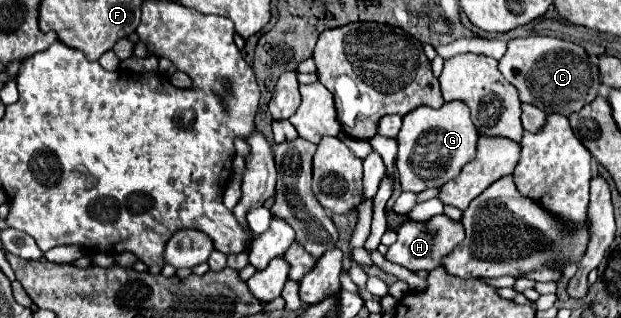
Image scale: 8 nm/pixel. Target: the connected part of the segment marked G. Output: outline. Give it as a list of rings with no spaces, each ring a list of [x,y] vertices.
[[[449,102],[443,104],[443,108],[439,110],[421,106],[409,112],[403,118],[403,128],[397,136],[397,170],[401,190],[421,192],[425,188],[439,188],[445,182],[453,180],[461,172],[461,168],[473,160],[477,150],[477,138],[479,134],[469,118],[469,108],[463,102]]]

